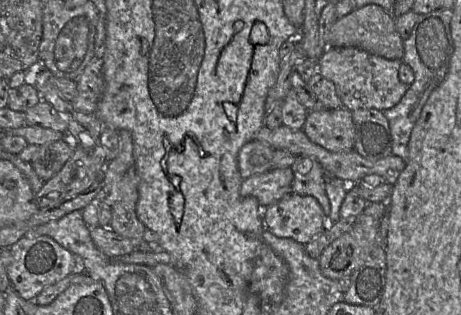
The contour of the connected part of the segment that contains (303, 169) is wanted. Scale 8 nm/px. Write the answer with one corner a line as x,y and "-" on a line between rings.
296,156
291,166
294,174
292,192
314,197
326,217
330,214
330,204
325,191
326,172
315,159

